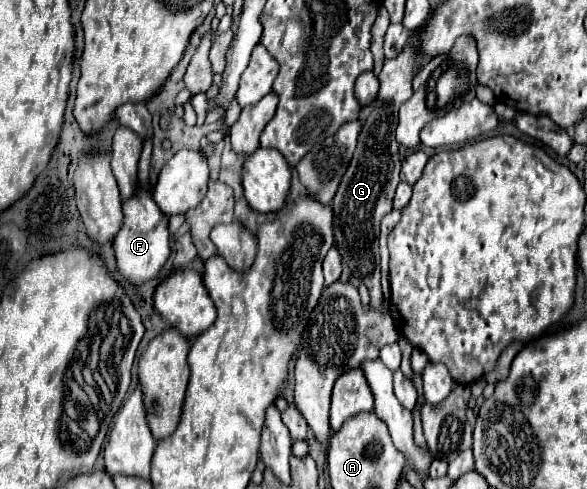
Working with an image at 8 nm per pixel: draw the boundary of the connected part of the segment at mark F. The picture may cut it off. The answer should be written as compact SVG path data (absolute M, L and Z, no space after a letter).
M137 190L133 198L129 198L129 202L123 202L123 214L125 214L123 226L113 240L117 268L131 284L145 284L159 274L159 270L163 268L171 254L167 228L169 216L165 216L161 208L153 202L149 190Z

